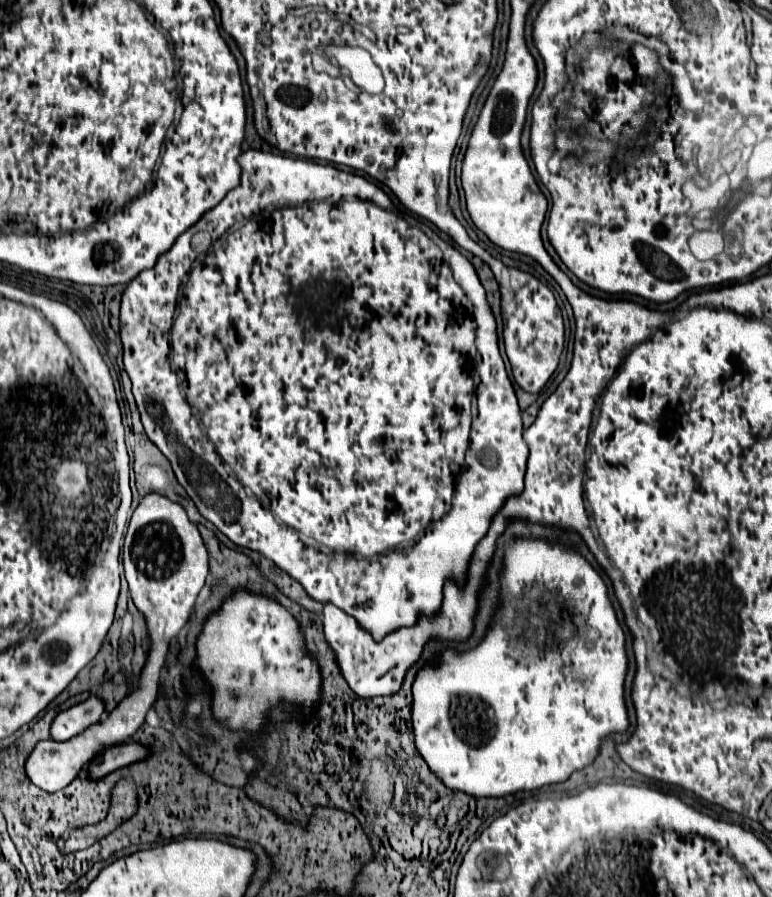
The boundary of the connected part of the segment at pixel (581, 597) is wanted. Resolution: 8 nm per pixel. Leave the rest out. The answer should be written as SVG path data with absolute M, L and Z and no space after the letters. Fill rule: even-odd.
M514 537L506 543L500 585L503 602L496 616L497 633L489 631L490 635L468 651L458 651L454 647L444 649L416 673L412 683L412 727L416 751L450 791L460 791L474 799L506 797L518 791L534 791L546 785L564 783L574 771L582 771L594 763L604 739L614 733L626 733L630 727L624 699L628 671L626 635L608 599L604 579L584 555L574 545L562 541ZM528 611L544 618L544 641L542 632L538 630L538 638L533 627L532 640L520 635L516 644L509 642L507 631L499 624L507 621L501 618L517 618L518 624L529 628ZM561 613L567 620L559 616ZM551 624L561 628L571 625L574 639L565 640L553 635L549 629Z

